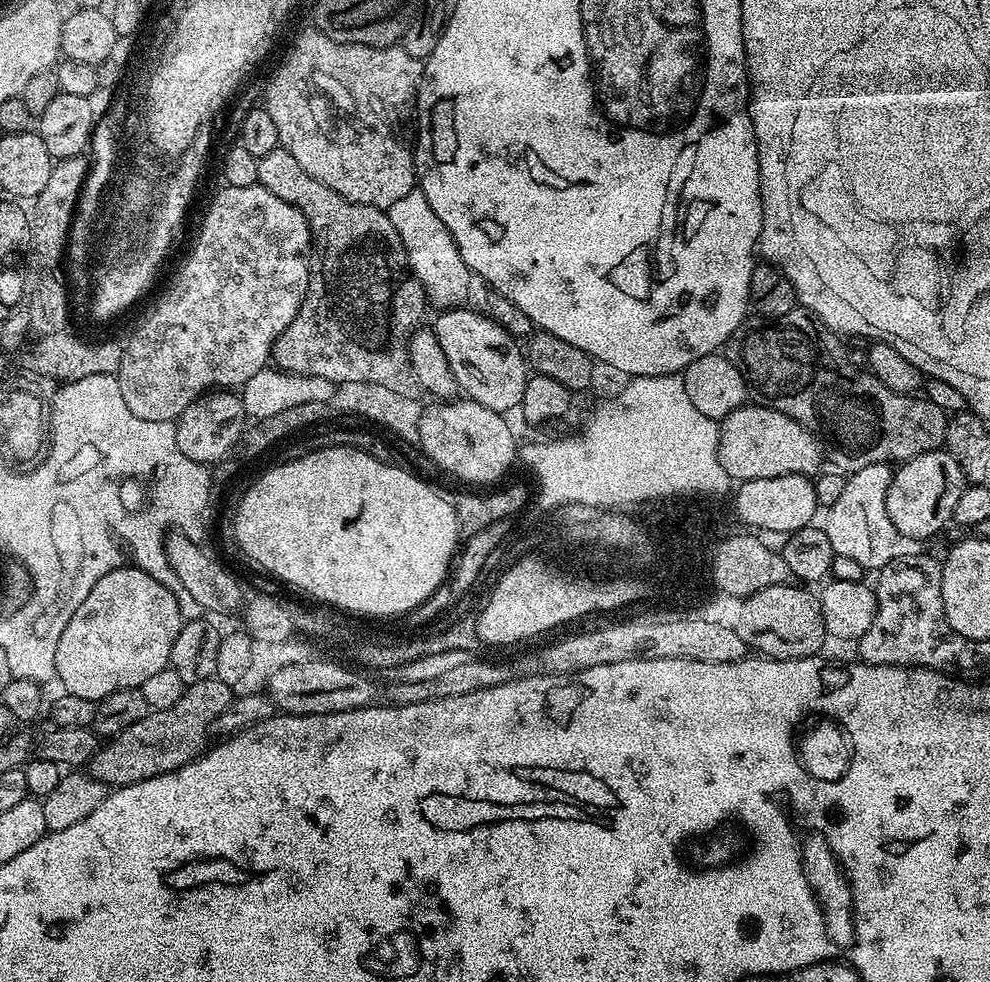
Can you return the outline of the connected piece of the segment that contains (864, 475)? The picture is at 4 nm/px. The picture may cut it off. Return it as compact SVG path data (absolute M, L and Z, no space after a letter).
M887 463L862 466L862 470L851 473L838 502L827 508L828 517L822 521L833 553L842 558L851 558L865 570L886 567L901 551L902 537L897 532L894 522L890 522L890 514L886 512L886 494L890 490L893 471L893 465Z

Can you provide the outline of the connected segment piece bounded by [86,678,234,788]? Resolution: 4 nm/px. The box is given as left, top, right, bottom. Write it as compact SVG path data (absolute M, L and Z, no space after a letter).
M213 678L197 684L189 684L185 687L182 698L178 698L178 702L174 702L174 706L157 712L149 711L148 716L142 718L142 722L134 722L134 726L122 730L122 734L111 737L106 743L103 743L94 754L94 758L88 761L87 771L95 780L101 780L102 783L116 788L124 788L127 784L146 782L146 778L158 778L162 774L170 774L174 770L194 762L208 751L210 747L208 739L213 739L216 719L230 706L233 699L233 685L221 680Z

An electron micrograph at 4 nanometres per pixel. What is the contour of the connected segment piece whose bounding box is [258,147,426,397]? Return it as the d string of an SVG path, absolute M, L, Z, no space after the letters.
M282 147L259 157L258 182L270 190L270 194L278 194L282 202L290 202L290 206L302 213L312 232L314 249L304 301L294 322L290 322L274 342L271 363L280 371L292 372L295 376L326 378L334 386L346 382L372 382L395 393L419 397L422 389L410 362L408 343L412 333L421 327L426 297L424 288L408 266L402 238L398 238L398 230L394 230L394 222L390 222L387 211L342 198L342 194L318 182L318 178L310 178Z

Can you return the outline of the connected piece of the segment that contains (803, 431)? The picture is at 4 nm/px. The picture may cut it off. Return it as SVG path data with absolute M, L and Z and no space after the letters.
M745 402L738 410L724 417L720 424L720 465L726 470L729 481L743 482L758 478L779 476L815 477L821 471L821 441L794 418L769 408L763 403Z

